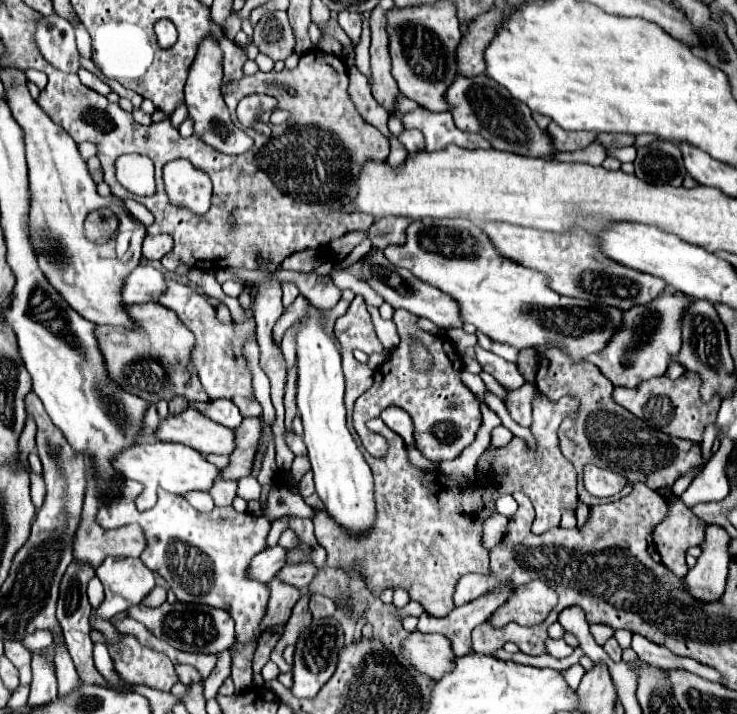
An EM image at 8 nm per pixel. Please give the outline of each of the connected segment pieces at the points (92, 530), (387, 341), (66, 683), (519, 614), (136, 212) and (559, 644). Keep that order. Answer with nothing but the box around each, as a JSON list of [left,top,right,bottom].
[[72,465,144,569],[367,305,400,351],[54,643,80,693],[490,580,557,627],[124,201,154,227],[546,639,572,657]]

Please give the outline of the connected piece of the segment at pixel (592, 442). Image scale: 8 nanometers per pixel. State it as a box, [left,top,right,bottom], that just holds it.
[536,347,704,499]

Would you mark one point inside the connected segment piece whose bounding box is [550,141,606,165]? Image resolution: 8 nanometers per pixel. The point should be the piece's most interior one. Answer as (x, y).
(595, 154)

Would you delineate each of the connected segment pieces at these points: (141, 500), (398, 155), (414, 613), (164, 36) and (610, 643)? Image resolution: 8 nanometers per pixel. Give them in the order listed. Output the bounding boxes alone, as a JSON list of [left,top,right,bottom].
[[112,441,220,511],[388,135,408,165],[396,601,424,621],[154,19,176,49],[604,637,622,661]]

